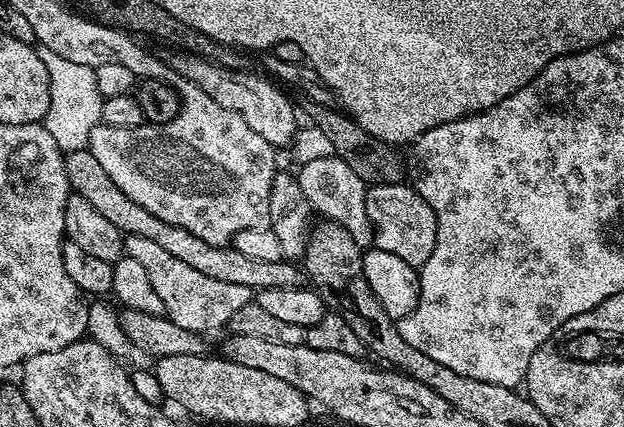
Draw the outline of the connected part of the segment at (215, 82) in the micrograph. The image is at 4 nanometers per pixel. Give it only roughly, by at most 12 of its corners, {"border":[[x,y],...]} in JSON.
{"border":[[183,50],[171,68],[273,146],[296,134],[293,101],[264,76]]}

